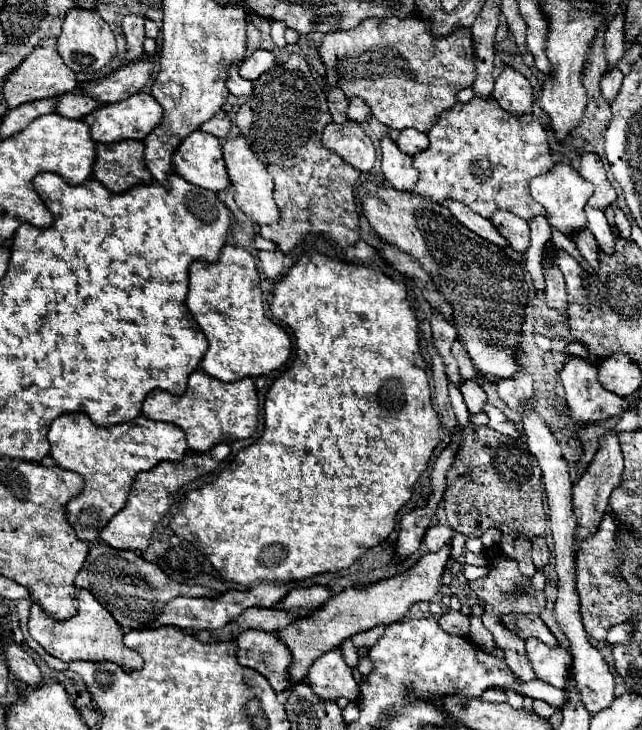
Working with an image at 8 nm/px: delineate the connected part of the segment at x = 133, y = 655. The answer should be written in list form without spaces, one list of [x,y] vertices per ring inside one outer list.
[[[79,590],[79,612],[65,622],[51,618],[49,614],[43,612],[43,608],[39,604],[33,604],[31,616],[29,616],[29,634],[51,656],[61,658],[65,662],[71,662],[71,660],[89,660],[89,662],[109,660],[109,662],[119,664],[125,672],[133,672],[133,670],[139,670],[143,666],[143,658],[139,658],[139,654],[135,650],[127,648],[121,642],[123,640],[121,626],[115,622],[115,618],[109,614],[109,610],[105,610],[95,600],[95,596],[91,596],[87,590]]]

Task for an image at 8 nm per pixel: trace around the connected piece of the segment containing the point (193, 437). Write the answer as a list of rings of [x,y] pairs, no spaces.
[[[193,372],[183,396],[173,396],[163,390],[153,390],[143,402],[143,416],[151,420],[177,424],[187,434],[187,444],[193,452],[207,452],[215,444],[251,438],[259,424],[259,402],[251,378],[237,382],[219,382],[205,372]]]

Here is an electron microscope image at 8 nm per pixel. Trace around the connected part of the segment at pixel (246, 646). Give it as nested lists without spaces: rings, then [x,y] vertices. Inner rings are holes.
[[[247,630],[237,636],[237,644],[237,660],[243,666],[261,672],[275,692],[289,688],[289,666],[293,662],[291,652],[275,634],[265,630]]]

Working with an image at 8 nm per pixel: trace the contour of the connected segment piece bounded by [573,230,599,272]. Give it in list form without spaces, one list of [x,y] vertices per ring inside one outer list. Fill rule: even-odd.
[[[583,230],[583,234],[575,234],[573,240],[575,240],[581,256],[589,262],[591,270],[599,272],[599,246],[595,242],[595,236],[589,230]]]

